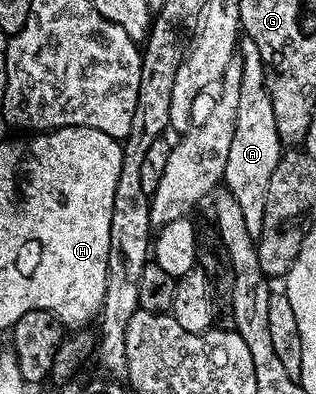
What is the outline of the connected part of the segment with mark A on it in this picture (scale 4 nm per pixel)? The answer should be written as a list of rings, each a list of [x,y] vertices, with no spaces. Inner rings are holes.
[[[241,36],[238,57],[242,61],[242,87],[238,95],[238,119],[234,123],[234,139],[230,142],[230,155],[226,159],[223,182],[232,197],[238,199],[238,207],[242,207],[242,217],[246,219],[246,231],[250,231],[255,239],[262,235],[262,215],[266,215],[266,191],[270,187],[270,175],[274,175],[274,167],[278,167],[282,156],[282,142],[278,135],[278,123],[274,119],[274,107],[268,94],[268,77],[264,74],[258,46],[249,37]]]

